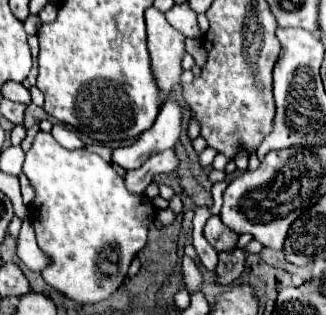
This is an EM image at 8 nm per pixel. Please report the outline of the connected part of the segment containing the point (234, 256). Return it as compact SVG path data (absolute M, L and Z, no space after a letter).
M240 247L220 253L218 267L216 267L216 283L220 285L234 283L244 271L244 261L246 261L246 251Z

